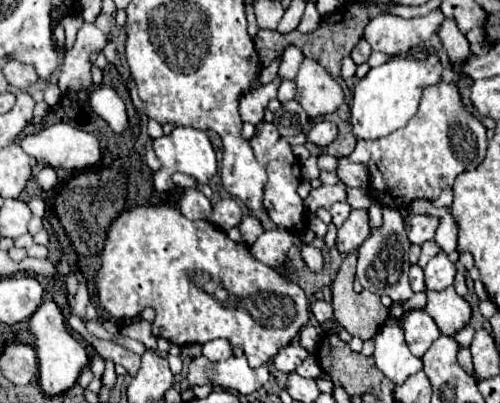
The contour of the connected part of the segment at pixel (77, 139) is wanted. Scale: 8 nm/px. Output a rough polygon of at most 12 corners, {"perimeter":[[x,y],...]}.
{"perimeter":[[67,122],[25,136],[21,148],[53,168],[87,170],[99,140]]}

